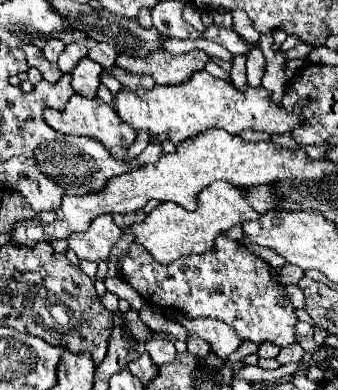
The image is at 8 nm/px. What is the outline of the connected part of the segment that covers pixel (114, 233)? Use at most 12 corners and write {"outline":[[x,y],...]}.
{"outline":[[99,215],[67,243],[79,259],[103,261],[120,241],[111,215]]}

